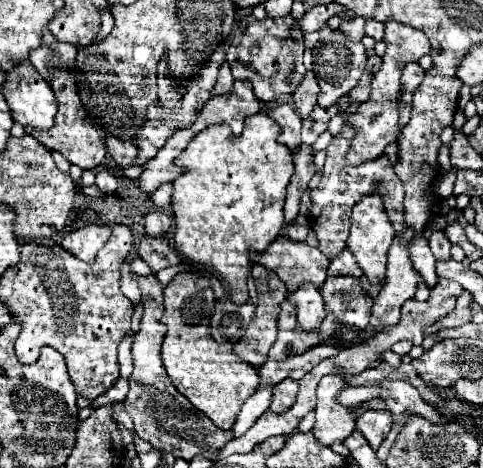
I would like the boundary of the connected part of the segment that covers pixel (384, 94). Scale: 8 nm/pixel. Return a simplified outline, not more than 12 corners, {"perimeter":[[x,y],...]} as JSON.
{"perimeter":[[388,22],[370,100],[346,122],[346,162],[378,158],[398,132],[402,68],[430,54],[426,34]]}

